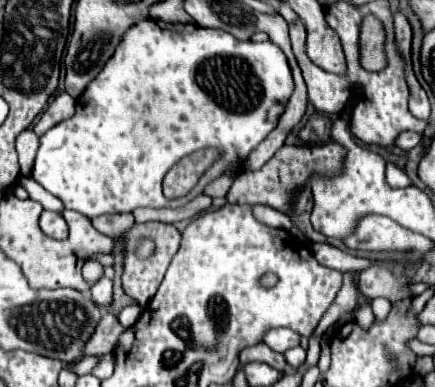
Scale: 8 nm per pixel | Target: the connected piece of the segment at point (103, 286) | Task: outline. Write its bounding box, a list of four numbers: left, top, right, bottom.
[91,277,113,307]

